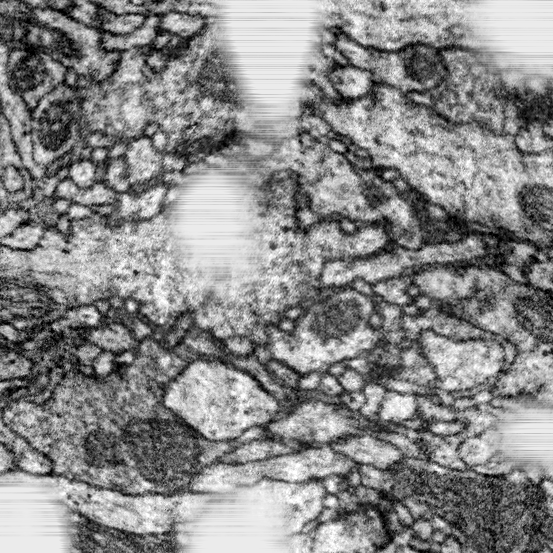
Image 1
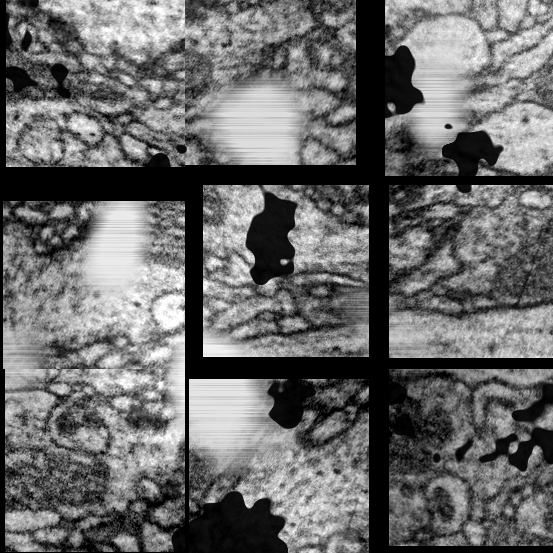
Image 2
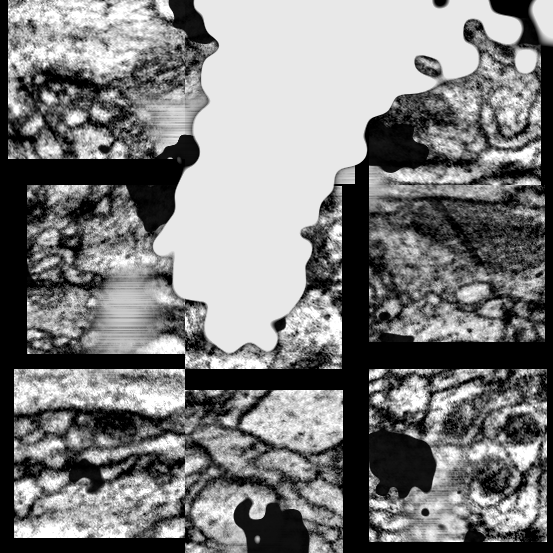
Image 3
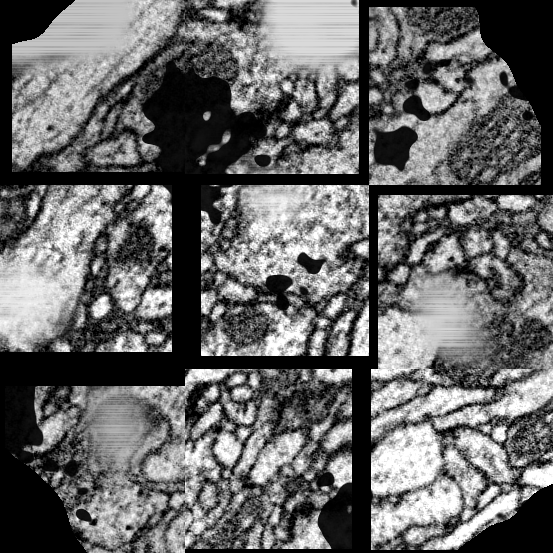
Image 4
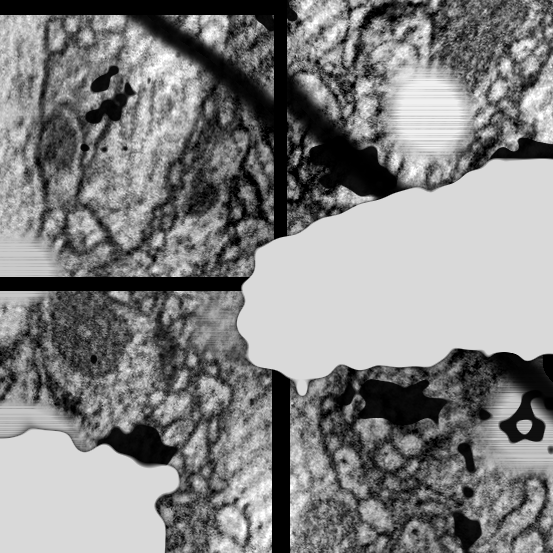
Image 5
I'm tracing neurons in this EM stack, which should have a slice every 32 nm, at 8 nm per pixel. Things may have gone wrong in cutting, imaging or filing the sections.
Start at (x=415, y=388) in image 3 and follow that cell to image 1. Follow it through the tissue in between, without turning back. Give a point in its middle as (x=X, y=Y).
(x=186, y=26)

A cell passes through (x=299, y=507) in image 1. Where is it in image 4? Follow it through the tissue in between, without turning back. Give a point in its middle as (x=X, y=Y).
(x=409, y=458)

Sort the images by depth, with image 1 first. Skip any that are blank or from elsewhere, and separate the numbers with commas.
1, 5, 4, 2, 3

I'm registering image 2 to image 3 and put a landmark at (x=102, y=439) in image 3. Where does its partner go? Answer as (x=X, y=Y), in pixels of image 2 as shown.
(x=332, y=303)

